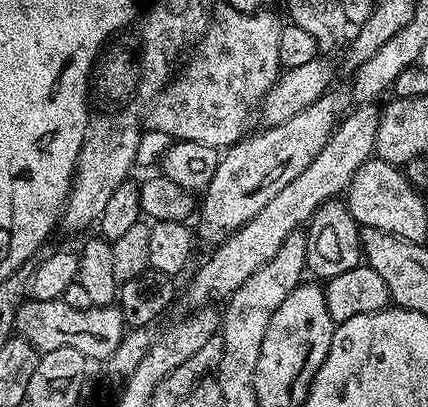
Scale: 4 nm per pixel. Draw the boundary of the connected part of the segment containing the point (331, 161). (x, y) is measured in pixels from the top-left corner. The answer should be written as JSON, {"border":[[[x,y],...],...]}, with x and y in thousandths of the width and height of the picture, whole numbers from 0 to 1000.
{"border":[[[876,251],[825,260],[785,305],[752,376],[743,376],[738,393],[715,415],[715,425],[696,425],[696,435],[687,435],[687,445],[668,455],[668,464],[640,482],[640,494],[631,494],[631,504],[612,511],[612,523],[603,523],[575,553],[540,570],[507,604],[516,607],[460,661],[458,678],[439,705],[439,735],[451,752],[495,749],[507,742],[502,735],[530,740],[570,698],[575,681],[591,676],[614,646],[640,631],[640,622],[650,622],[659,592],[673,577],[708,560],[729,526],[757,499],[783,491],[811,472],[827,425],[853,396],[871,388],[890,275],[890,265],[879,260]]]}

